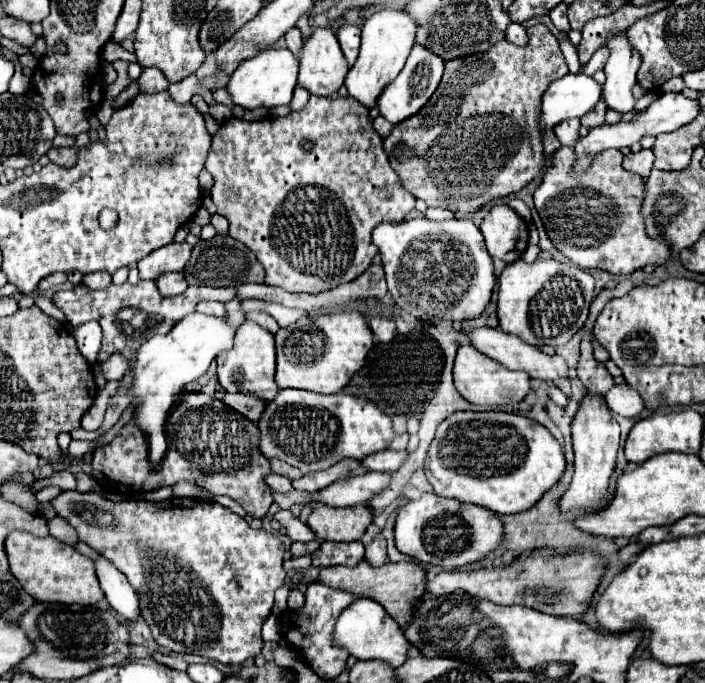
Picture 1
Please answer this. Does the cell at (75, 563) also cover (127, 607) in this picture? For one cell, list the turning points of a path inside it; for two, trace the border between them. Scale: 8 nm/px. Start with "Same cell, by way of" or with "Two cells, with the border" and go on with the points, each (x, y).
Two cells, with the border (94, 560), (96, 574), (101, 589), (103, 590), (104, 597)

